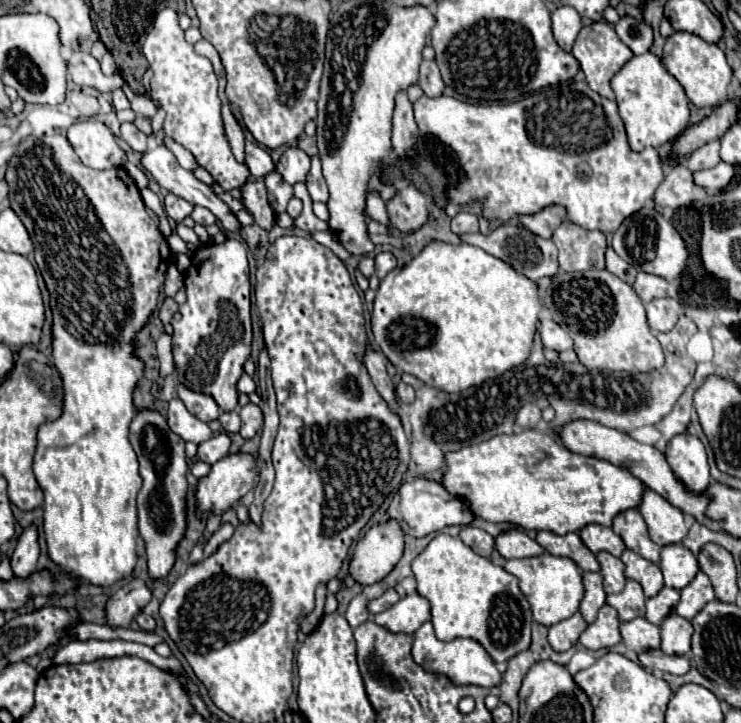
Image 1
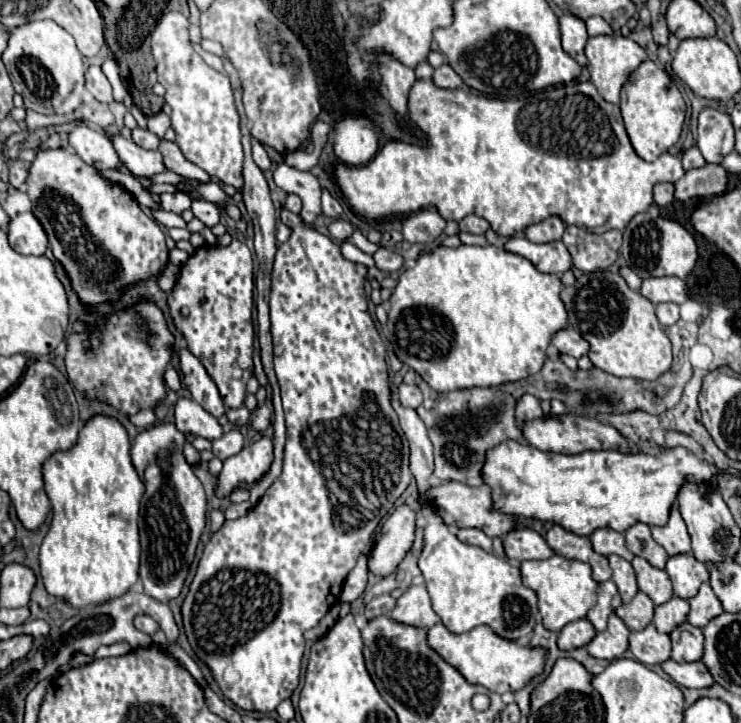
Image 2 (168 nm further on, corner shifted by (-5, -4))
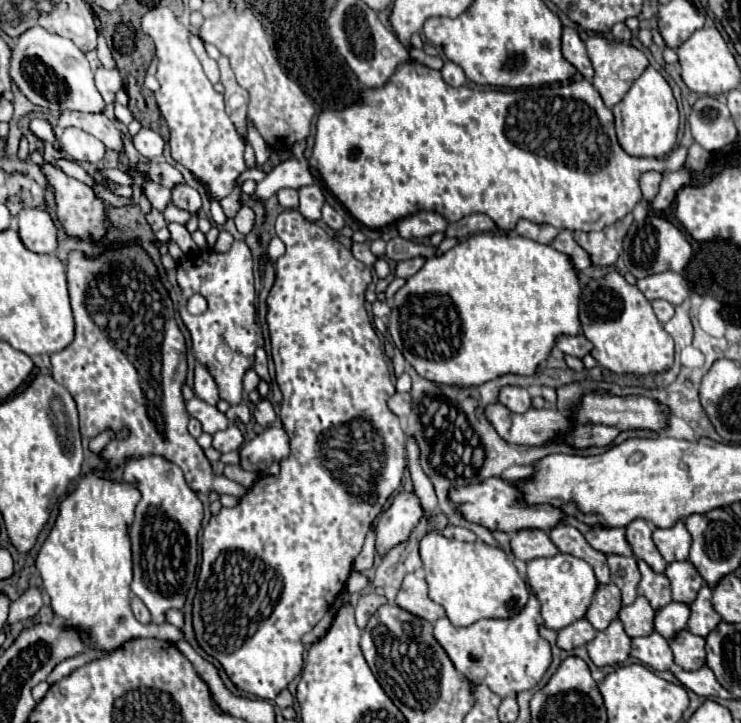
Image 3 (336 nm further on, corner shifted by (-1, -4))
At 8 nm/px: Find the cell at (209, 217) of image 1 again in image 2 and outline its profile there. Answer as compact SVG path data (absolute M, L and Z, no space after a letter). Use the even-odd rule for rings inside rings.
M201 199L201 201L193 201L191 211L193 211L193 215L195 215L199 221L203 221L207 227L217 225L217 223L219 223L219 217L221 217L217 205L215 205L215 203L209 203L209 201L203 201L203 199Z

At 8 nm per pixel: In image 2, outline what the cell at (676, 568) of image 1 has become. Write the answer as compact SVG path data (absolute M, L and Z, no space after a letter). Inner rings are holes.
M691 553L669 557L665 571L673 583L675 595L683 597L683 599L693 597L699 591L701 583L709 581L707 565L703 565L701 561L695 561L695 557L691 557Z

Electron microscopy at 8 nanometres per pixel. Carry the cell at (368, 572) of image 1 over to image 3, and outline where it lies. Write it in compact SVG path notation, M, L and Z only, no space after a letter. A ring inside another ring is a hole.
M401 491L395 495L391 507L383 511L379 523L375 525L377 531L377 551L385 555L391 547L405 541L411 529L421 521L423 507L419 505L419 497L411 491Z

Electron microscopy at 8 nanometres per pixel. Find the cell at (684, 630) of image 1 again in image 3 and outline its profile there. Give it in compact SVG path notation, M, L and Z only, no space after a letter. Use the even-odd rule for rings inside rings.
M681 631L677 637L669 641L675 665L679 665L685 671L695 671L705 665L705 639L699 635L693 635L691 631Z

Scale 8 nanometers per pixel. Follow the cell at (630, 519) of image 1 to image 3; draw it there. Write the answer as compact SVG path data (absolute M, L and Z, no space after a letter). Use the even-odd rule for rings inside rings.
M643 519L631 521L627 527L627 541L633 547L633 553L637 559L643 559L655 573L663 573L667 563L663 557L659 557L659 551L651 539L651 527Z

